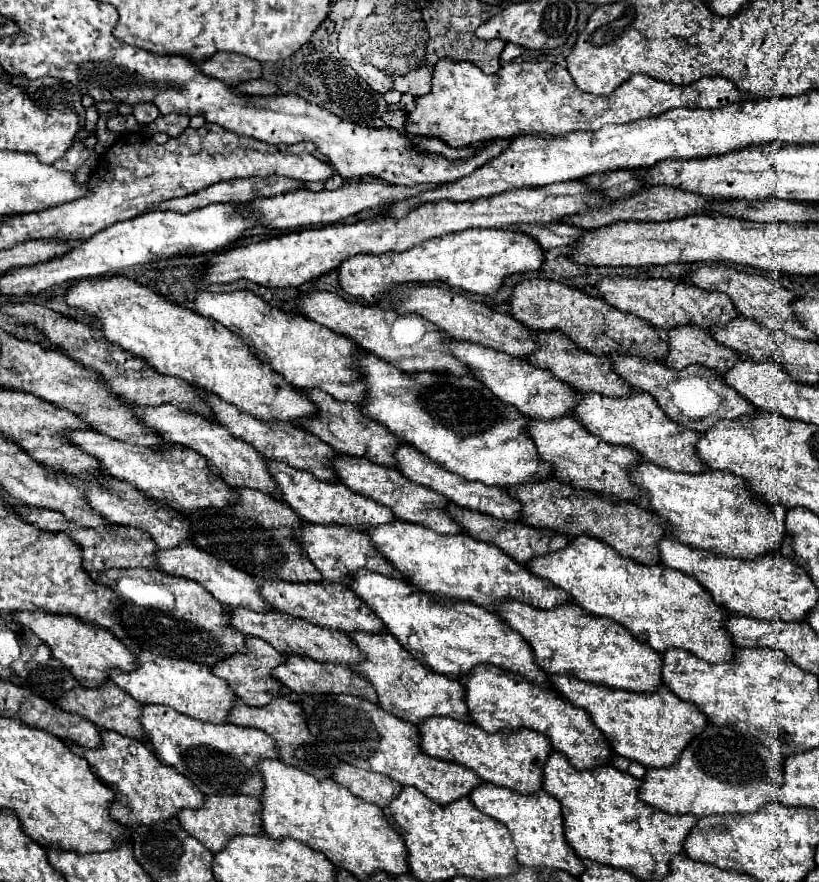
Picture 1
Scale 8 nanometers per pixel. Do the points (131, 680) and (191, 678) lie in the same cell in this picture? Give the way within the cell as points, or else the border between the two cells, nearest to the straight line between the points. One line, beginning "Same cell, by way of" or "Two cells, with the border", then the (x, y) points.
Same cell, by way of (161, 682)

